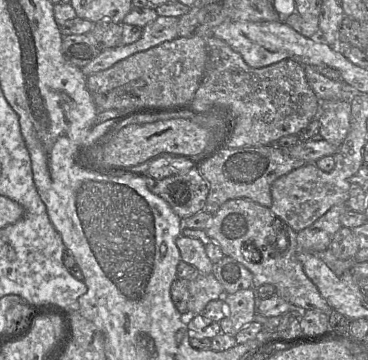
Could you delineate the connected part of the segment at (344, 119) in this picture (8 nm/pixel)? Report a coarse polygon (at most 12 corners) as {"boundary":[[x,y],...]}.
{"boundary":[[319,100],[319,135],[340,147],[351,105]]}

